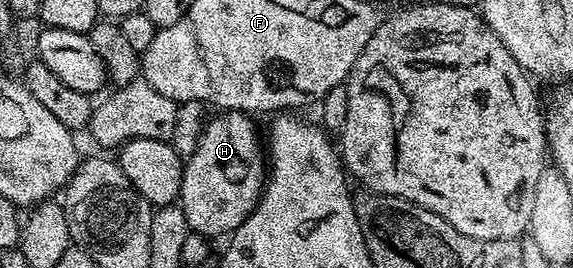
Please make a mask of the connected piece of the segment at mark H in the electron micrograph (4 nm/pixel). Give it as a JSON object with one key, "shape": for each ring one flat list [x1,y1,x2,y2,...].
{"shape":[[221,111,205,126,192,157,187,157,178,207,193,233,205,238,224,235,227,237,235,232,238,226,242,226,242,222,260,201,260,193,263,192,266,183,266,152,262,147,261,133,260,136,256,133,252,120,251,115,243,112]]}

